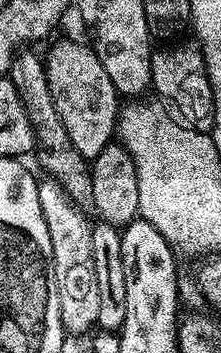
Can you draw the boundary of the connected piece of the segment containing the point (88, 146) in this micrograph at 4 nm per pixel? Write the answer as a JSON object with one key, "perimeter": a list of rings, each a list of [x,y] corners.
{"perimeter":[[[59,41],[48,53],[45,53],[49,91],[53,91],[53,103],[57,103],[57,115],[61,115],[61,123],[65,123],[65,131],[69,131],[69,139],[77,151],[88,159],[94,159],[105,151],[105,147],[112,144],[117,133],[117,122],[121,108],[121,98],[115,92],[113,79],[101,67],[101,59],[97,59],[90,44],[79,41]]]}

